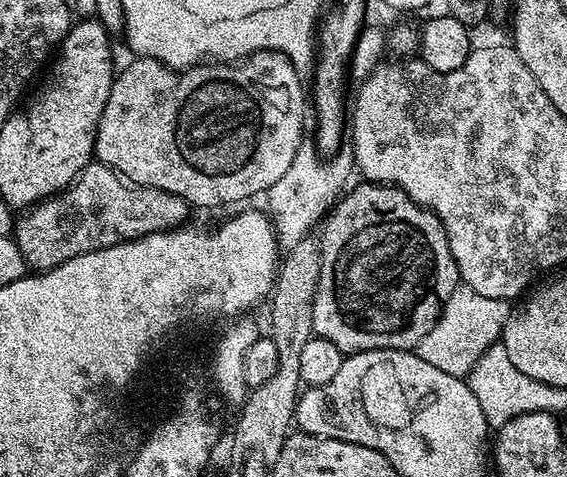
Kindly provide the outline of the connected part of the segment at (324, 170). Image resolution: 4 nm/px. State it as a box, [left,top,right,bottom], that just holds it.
[266,139,343,252]

